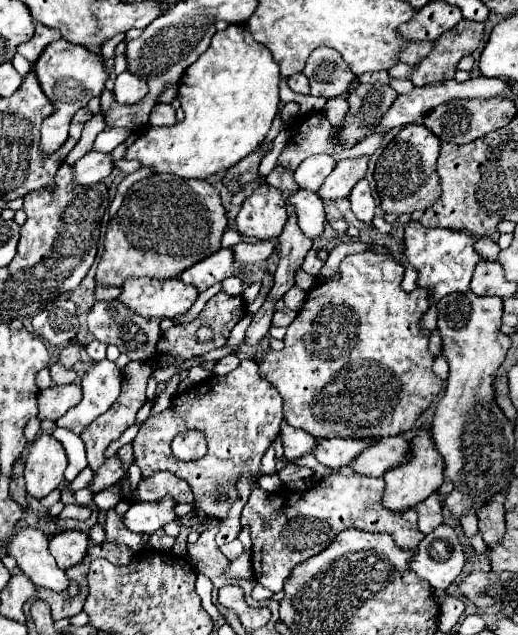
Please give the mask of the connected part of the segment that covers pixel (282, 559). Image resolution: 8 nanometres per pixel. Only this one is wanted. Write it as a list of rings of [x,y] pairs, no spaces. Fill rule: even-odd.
[[[351,467],[335,469],[329,477],[317,481],[313,489],[303,493],[285,493],[281,499],[277,499],[273,493],[261,491],[255,483],[241,515],[241,525],[251,527],[251,563],[255,581],[275,593],[283,591],[283,583],[295,565],[321,553],[341,531],[349,527],[371,533],[391,533],[397,545],[415,549],[425,535],[415,523],[407,523],[399,513],[391,513],[381,505],[383,491],[385,481],[381,477],[363,477]],[[263,521],[269,521],[267,529],[261,525]]]

